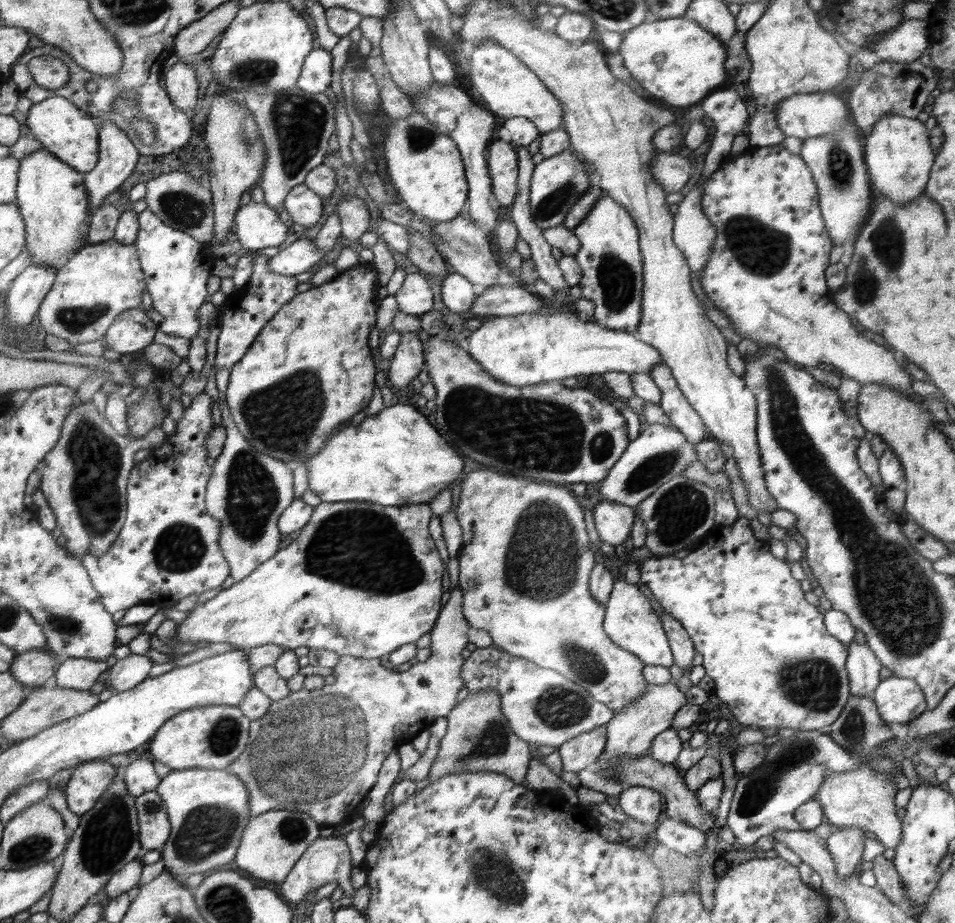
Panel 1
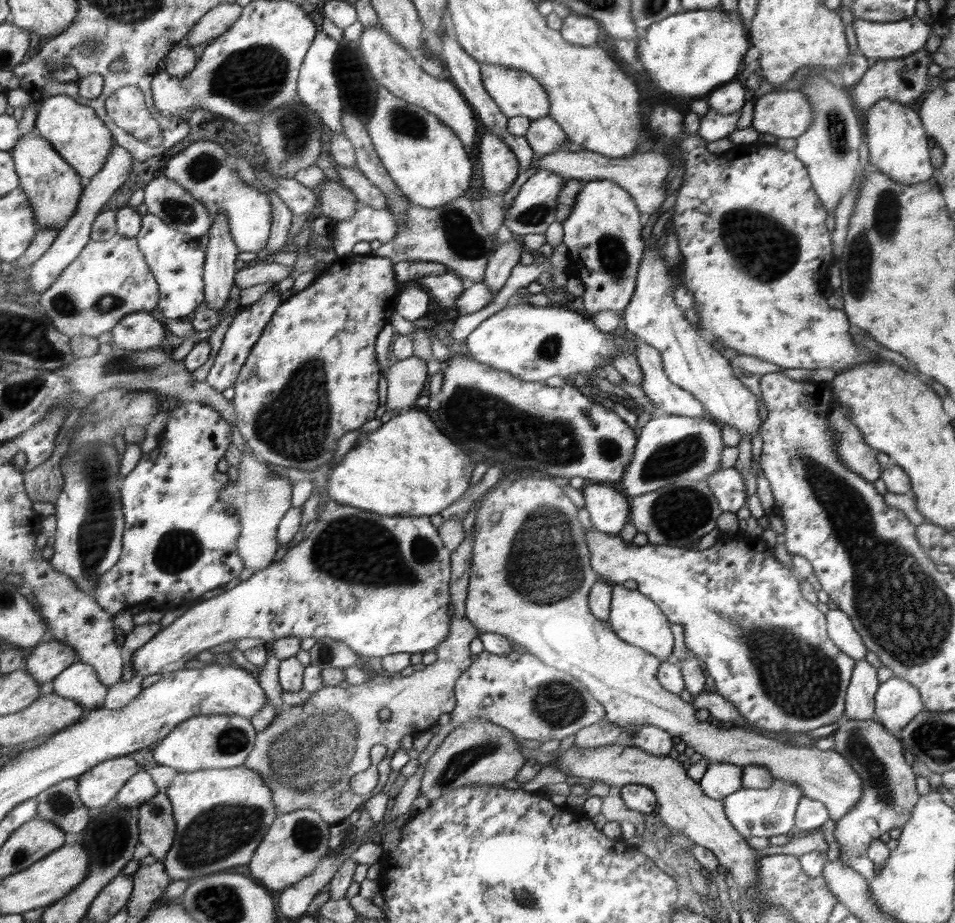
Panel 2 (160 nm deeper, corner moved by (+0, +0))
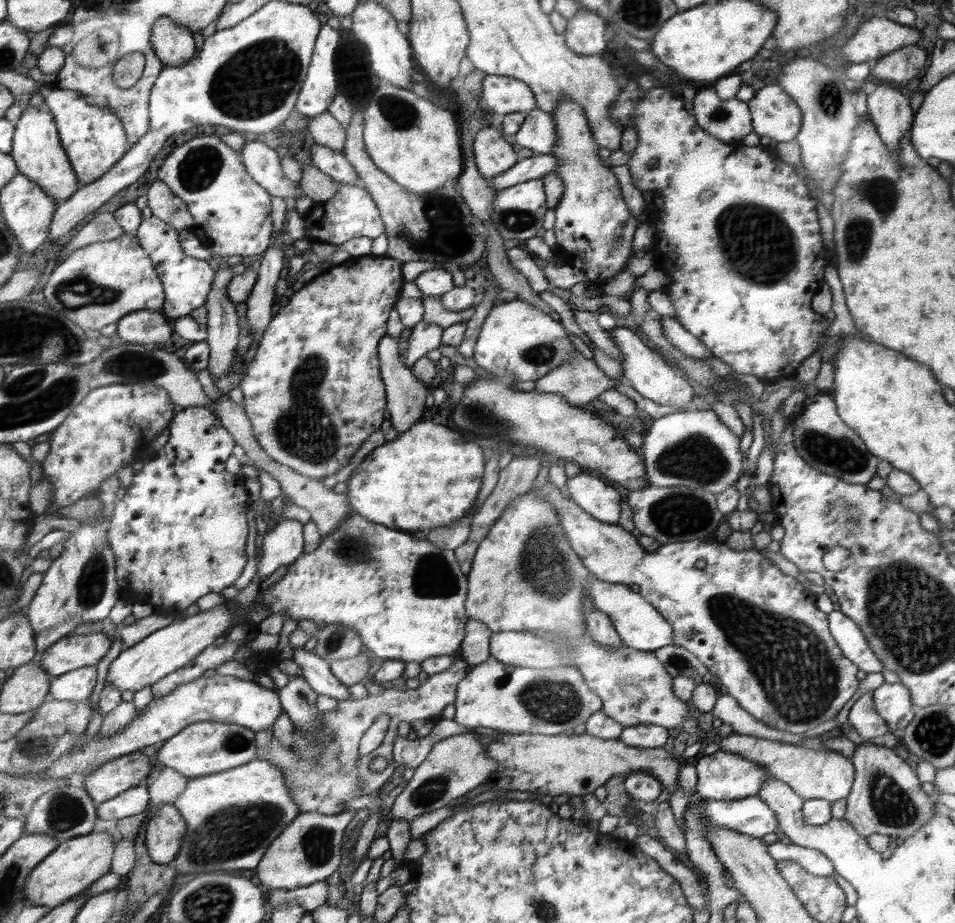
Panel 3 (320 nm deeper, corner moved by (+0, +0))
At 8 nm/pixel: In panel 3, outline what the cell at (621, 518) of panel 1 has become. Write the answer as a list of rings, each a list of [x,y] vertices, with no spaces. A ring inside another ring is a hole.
[[[582,471],[566,481],[571,500],[602,522],[616,522],[620,514],[618,490],[606,486],[598,476]]]

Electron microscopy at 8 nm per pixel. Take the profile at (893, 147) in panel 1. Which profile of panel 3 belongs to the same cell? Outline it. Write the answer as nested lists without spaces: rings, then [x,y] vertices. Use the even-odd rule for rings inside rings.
[[[877,84],[876,89],[867,96],[867,114],[871,116],[879,137],[891,150],[891,153],[899,153],[901,138],[911,131],[915,112],[910,107],[909,99],[898,88],[888,84]]]

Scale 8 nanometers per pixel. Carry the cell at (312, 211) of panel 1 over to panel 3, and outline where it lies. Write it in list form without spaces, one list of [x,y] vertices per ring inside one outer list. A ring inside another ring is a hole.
[[[263,141],[246,142],[240,157],[248,174],[273,196],[295,199],[301,196],[298,182],[284,176],[276,149]]]

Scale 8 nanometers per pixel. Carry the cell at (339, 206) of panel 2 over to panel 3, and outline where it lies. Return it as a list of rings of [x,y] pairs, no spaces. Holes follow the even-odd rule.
[[[312,164],[303,165],[303,173],[298,187],[305,196],[310,197],[314,203],[330,200],[338,190],[339,182],[328,174],[324,174]]]

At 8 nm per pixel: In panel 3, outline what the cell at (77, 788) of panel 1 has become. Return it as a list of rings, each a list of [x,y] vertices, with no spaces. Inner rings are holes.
[[[140,750],[98,767],[92,775],[87,776],[85,789],[92,802],[100,805],[129,788],[148,782],[152,776],[150,760]]]

